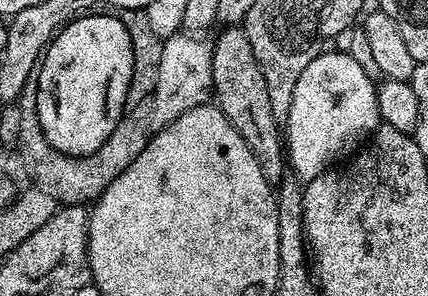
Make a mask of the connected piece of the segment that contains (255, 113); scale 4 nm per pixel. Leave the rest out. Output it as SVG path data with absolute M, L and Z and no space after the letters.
M228 26L212 40L212 90L216 107L230 118L230 122L242 134L246 146L258 158L262 174L269 184L276 186L286 175L286 145L282 139L282 126L274 118L270 106L270 93L266 90L266 78L254 58L250 38L246 38L243 27Z

